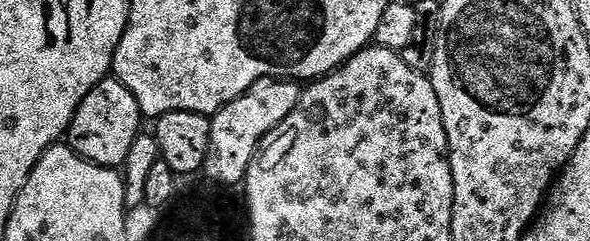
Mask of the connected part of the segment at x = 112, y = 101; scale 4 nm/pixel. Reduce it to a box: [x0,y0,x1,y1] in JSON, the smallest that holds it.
[68,76,144,168]

